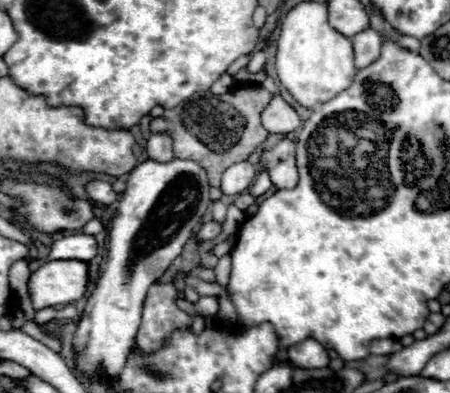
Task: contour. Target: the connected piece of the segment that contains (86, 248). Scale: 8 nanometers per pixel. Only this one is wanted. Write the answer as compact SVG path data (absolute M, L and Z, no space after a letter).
M74 233L74 235L66 235L62 239L58 239L52 245L46 259L34 259L28 261L28 266L31 272L34 272L40 266L48 261L53 260L67 260L67 259L80 259L80 261L90 261L98 255L98 243L92 235L84 235L84 233Z

